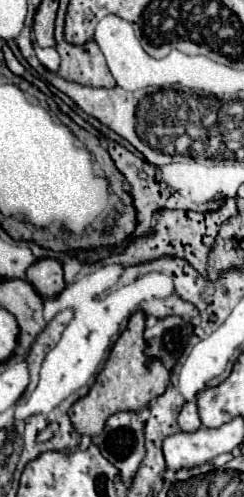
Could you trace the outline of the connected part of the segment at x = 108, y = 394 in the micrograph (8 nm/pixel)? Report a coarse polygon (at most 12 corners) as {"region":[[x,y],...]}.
{"region":[[137,311],[83,399],[69,409],[79,435],[137,413],[165,393],[169,371],[143,355]]}

